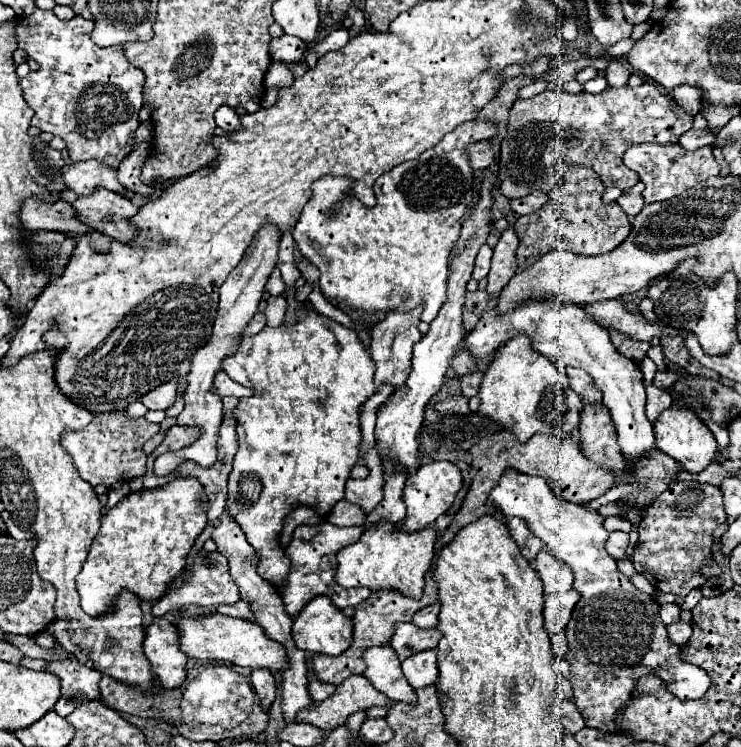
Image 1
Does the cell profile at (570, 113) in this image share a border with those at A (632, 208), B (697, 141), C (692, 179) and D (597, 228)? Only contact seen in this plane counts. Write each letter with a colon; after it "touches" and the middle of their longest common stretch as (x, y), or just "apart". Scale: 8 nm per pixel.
A: touches (632, 186)
B: touches (683, 133)
C: touches (638, 144)
D: touches (576, 163)

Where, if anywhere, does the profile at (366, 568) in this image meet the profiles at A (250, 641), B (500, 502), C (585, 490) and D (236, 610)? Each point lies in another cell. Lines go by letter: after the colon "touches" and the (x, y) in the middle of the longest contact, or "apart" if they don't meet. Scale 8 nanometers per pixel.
A: apart
B: apart
C: touches (434, 542)
D: apart

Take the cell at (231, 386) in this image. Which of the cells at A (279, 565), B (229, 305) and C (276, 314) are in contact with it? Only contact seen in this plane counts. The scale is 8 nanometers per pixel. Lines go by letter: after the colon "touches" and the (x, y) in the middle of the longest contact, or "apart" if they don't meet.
A: touches (239, 384)
B: touches (212, 385)
C: apart

